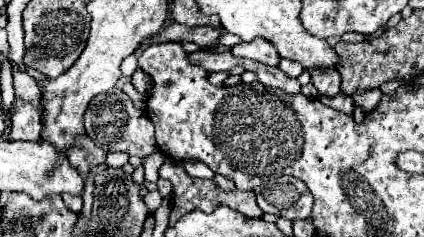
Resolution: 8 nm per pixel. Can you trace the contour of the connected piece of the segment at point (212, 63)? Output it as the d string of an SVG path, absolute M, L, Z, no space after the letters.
M200 49L196 53L190 55L190 61L202 69L206 69L208 73L214 73L214 71L230 71L238 61L232 53L216 53L216 51L206 51L206 49Z

